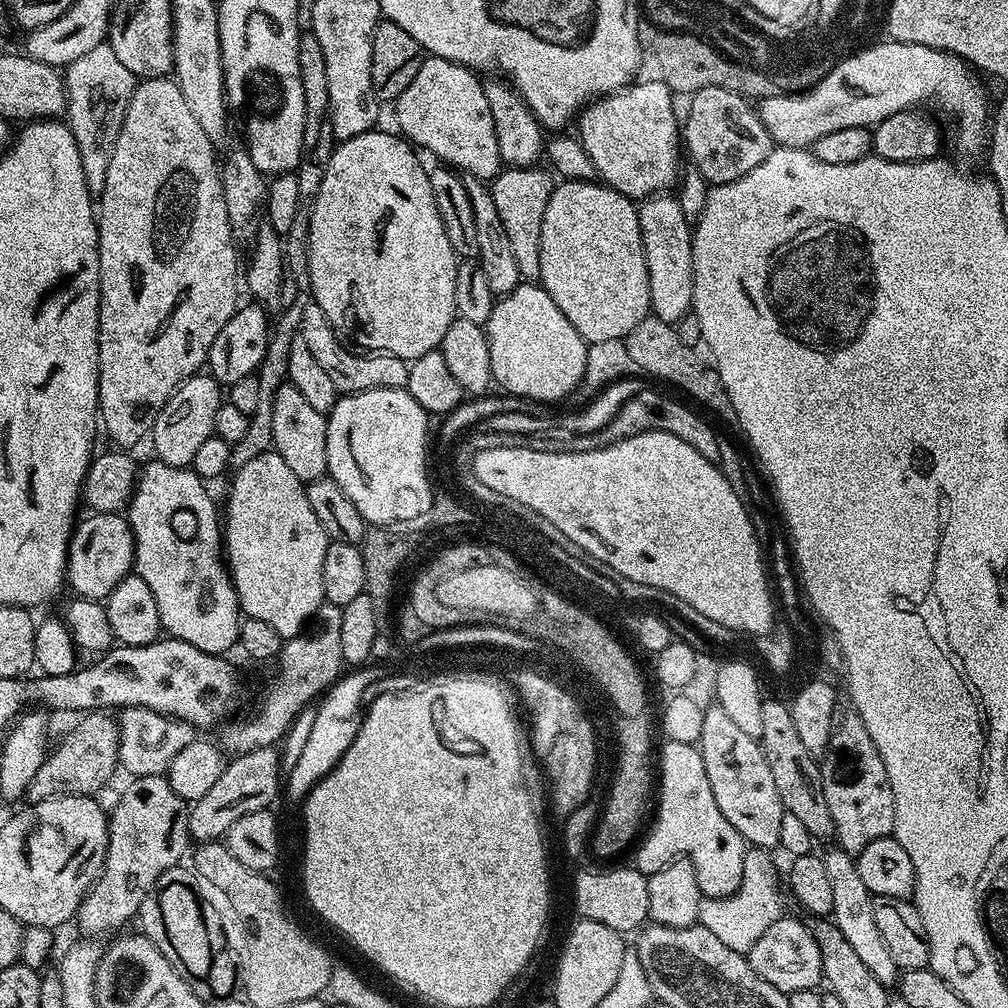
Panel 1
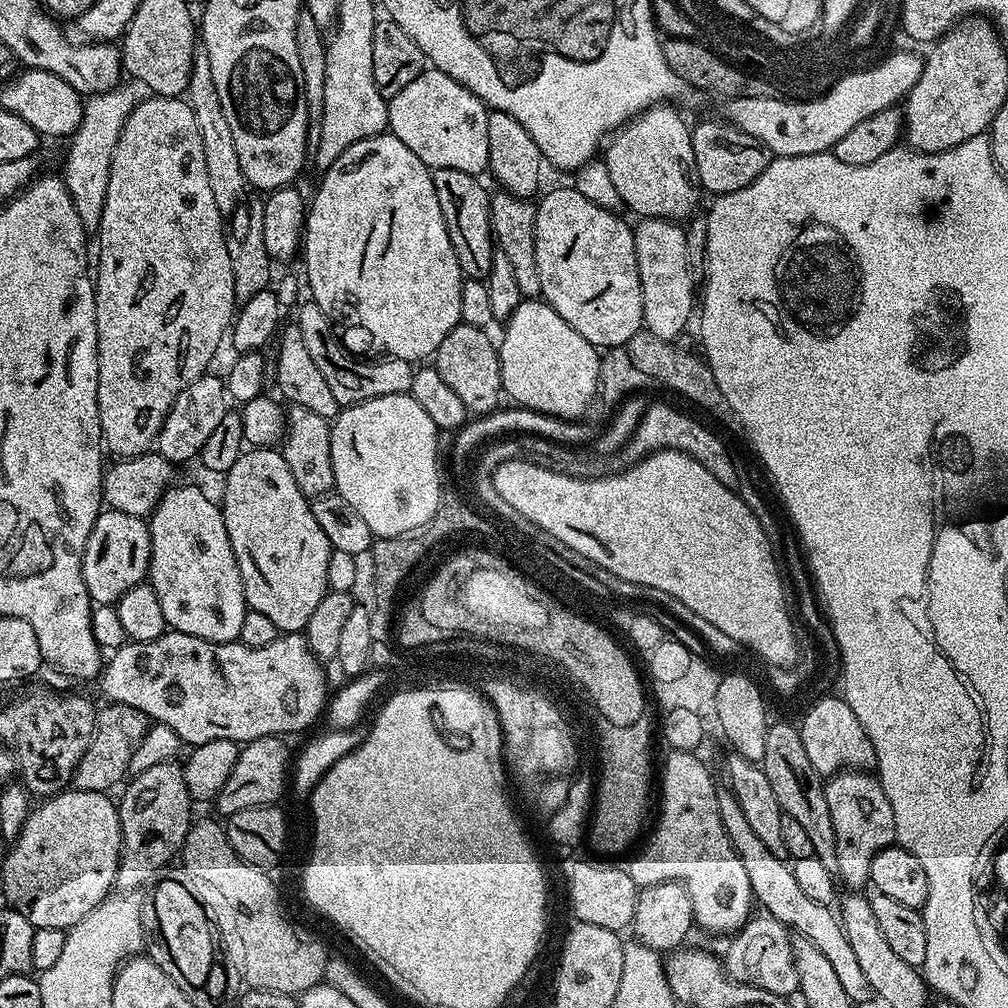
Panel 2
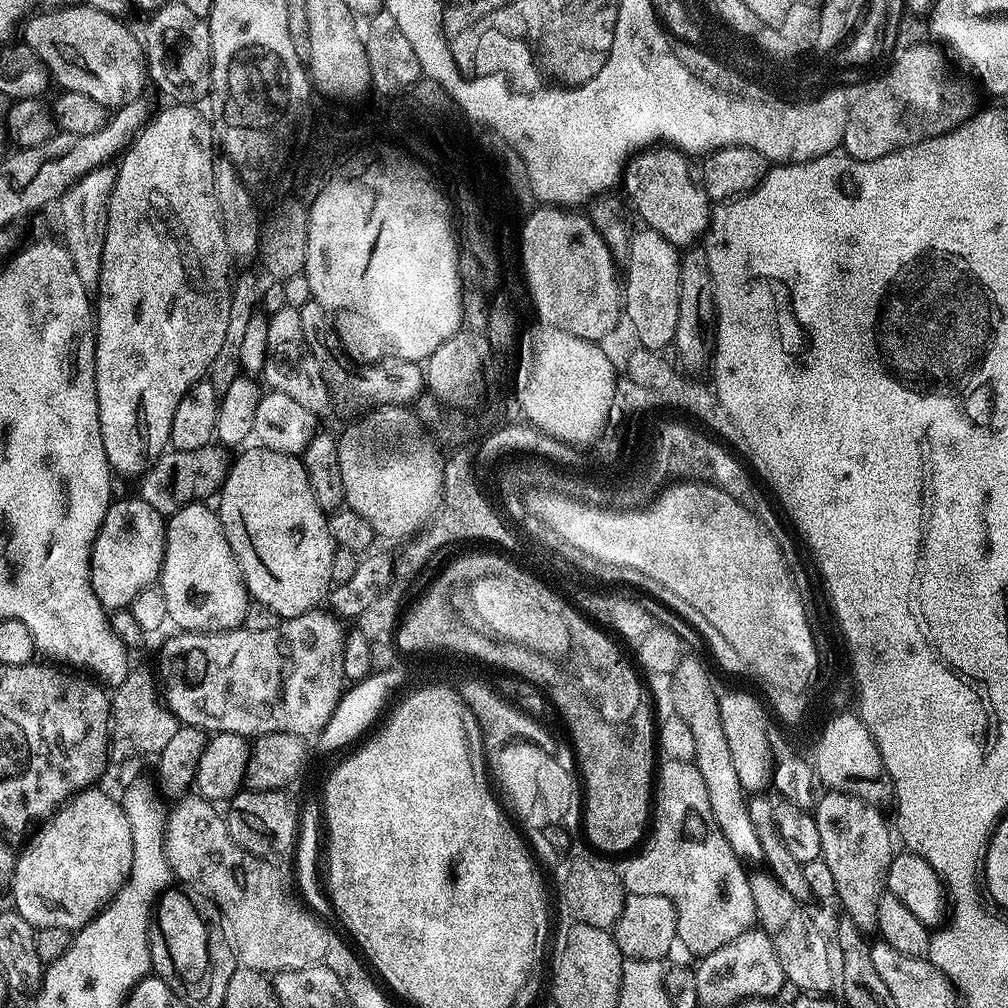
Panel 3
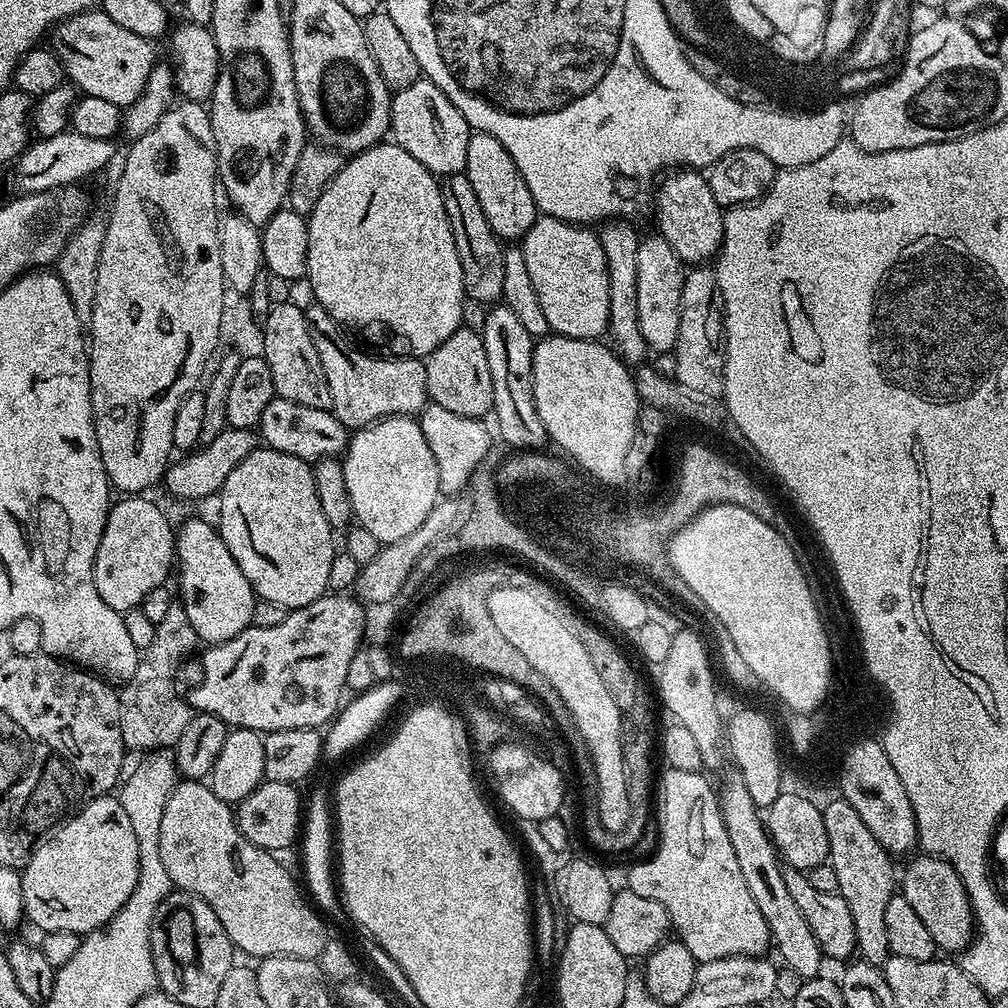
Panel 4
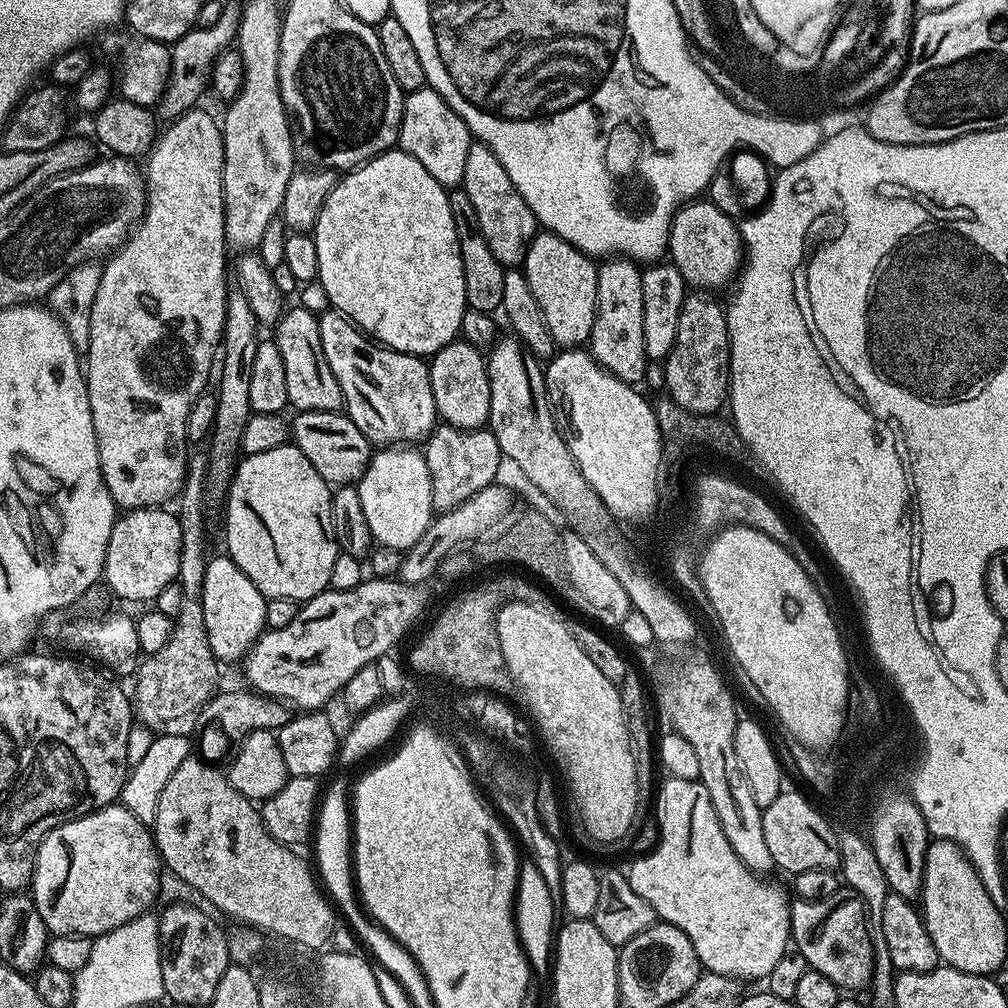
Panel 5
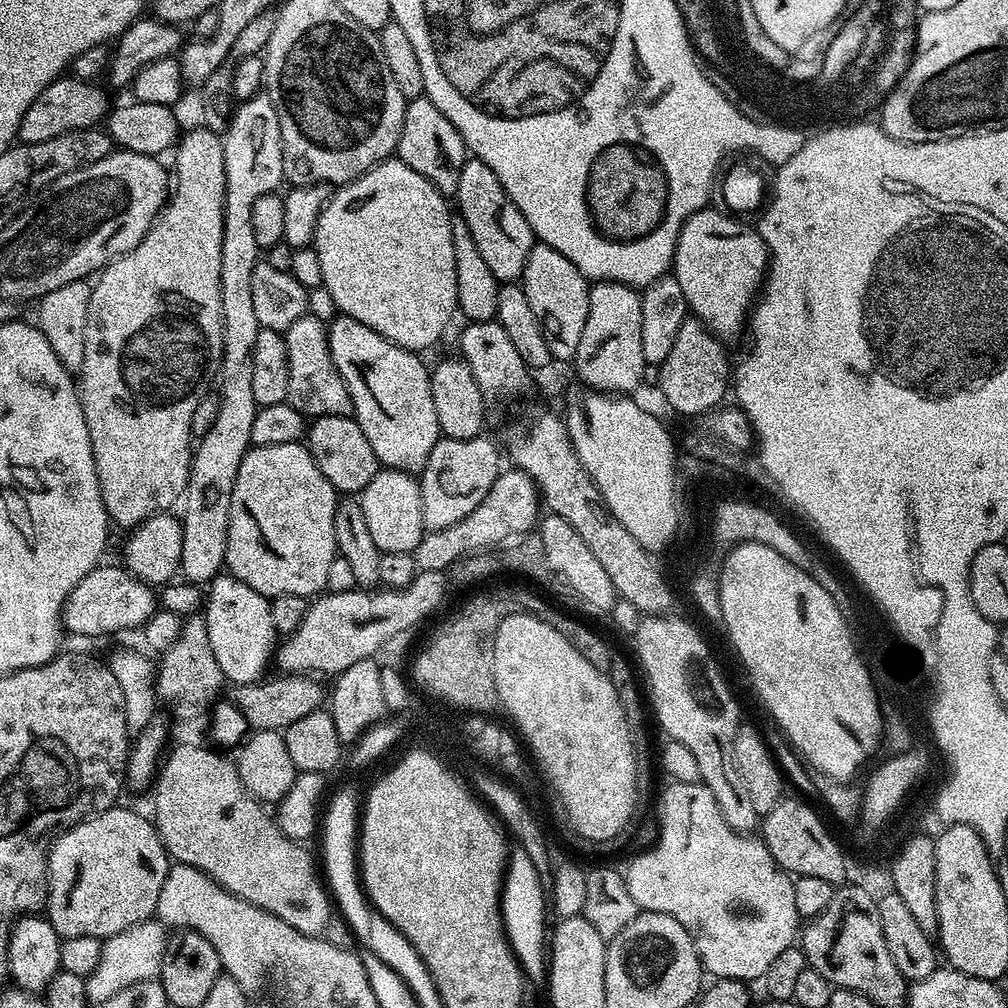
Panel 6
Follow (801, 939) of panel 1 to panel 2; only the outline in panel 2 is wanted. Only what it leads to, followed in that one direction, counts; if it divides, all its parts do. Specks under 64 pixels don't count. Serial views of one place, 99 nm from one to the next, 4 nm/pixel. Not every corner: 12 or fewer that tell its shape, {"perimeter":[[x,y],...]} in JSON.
{"perimeter":[[751,917],[722,963],[732,980],[788,997],[799,989],[789,929]]}

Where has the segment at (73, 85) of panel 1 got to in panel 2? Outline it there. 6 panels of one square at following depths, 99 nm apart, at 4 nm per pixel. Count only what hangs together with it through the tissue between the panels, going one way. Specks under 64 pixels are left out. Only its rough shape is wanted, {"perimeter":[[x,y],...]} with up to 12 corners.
{"perimeter":[[131,83],[93,92],[62,179],[102,218],[110,162],[138,103]]}

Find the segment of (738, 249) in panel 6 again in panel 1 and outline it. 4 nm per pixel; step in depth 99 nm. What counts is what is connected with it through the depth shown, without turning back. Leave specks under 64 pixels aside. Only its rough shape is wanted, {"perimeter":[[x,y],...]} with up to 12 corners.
{"perimeter":[[663,80],[579,113],[597,177],[633,202],[681,175],[682,124]]}

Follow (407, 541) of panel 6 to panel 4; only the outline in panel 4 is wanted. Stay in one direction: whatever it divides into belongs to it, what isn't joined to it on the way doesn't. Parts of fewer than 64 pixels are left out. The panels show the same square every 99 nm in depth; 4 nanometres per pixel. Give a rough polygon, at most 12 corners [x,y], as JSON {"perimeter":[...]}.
{"perimeter":[[419,423],[359,429],[342,463],[355,523],[381,545],[441,499]]}

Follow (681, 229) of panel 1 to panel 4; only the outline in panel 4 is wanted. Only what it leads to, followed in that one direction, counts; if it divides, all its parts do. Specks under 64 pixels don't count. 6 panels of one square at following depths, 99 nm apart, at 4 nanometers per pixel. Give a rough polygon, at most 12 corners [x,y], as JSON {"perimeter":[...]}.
{"perimeter":[[659,234],[638,246],[638,330],[678,342],[686,265]]}

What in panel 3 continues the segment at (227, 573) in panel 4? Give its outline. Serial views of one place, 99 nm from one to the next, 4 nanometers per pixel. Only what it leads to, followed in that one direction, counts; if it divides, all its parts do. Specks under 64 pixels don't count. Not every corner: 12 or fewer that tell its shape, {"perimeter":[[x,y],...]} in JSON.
{"perimeter":[[217,509],[167,517],[158,586],[185,632],[229,632],[250,603]]}

